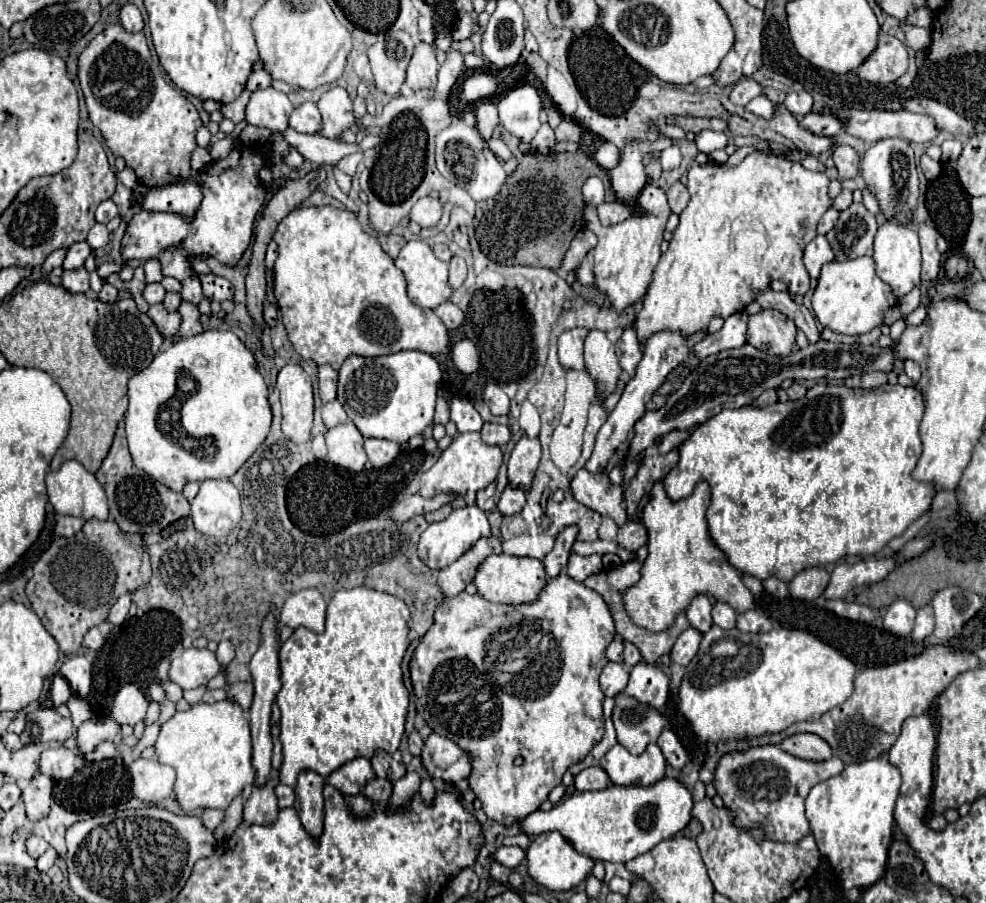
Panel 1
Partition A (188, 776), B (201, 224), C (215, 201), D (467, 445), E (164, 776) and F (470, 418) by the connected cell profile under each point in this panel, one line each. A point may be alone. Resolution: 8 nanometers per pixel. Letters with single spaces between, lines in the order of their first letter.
A
B C
D
E
F

